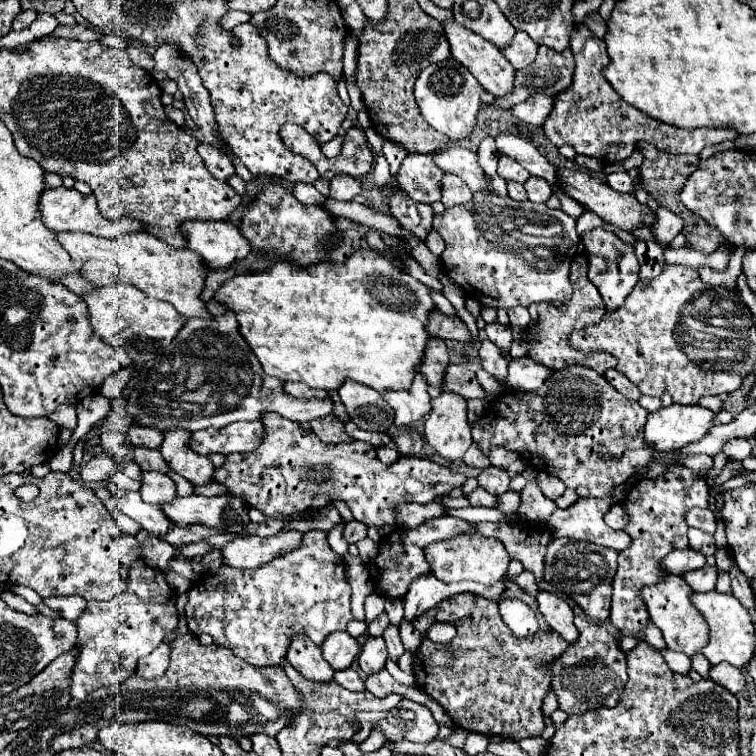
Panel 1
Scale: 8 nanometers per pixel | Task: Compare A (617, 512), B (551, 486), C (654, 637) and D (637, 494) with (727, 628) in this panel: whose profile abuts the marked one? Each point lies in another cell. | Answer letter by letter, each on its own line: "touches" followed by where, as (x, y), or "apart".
A: apart
B: apart
C: apart
D: apart

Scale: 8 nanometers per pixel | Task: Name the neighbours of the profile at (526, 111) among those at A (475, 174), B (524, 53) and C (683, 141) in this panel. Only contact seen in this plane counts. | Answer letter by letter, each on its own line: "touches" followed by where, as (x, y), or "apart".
A: apart
B: apart
C: touches (549, 113)

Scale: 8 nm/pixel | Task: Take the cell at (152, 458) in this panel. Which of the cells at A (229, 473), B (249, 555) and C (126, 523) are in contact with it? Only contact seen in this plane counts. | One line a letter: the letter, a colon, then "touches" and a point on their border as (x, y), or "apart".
A: apart
B: apart
C: apart

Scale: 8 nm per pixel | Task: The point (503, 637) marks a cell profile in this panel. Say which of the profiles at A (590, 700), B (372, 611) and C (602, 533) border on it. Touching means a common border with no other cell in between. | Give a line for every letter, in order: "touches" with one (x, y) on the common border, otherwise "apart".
A: touches (550, 662)
B: apart
C: apart

